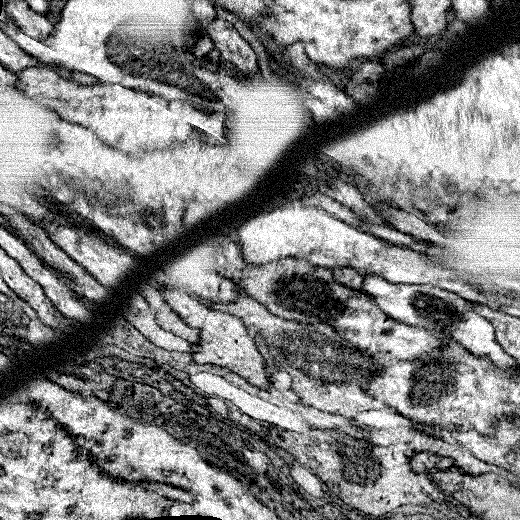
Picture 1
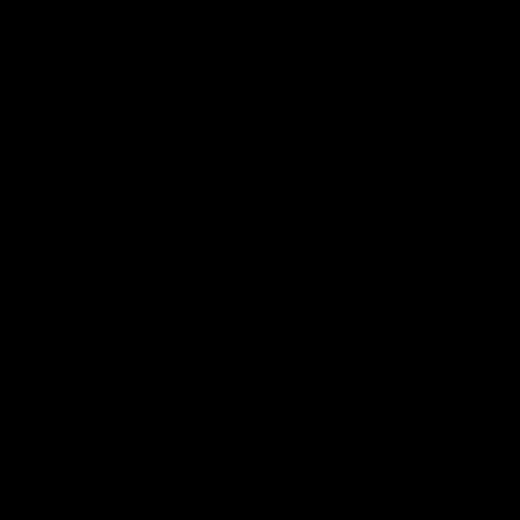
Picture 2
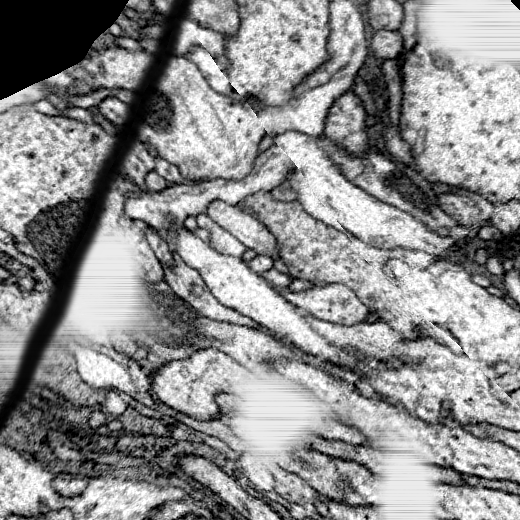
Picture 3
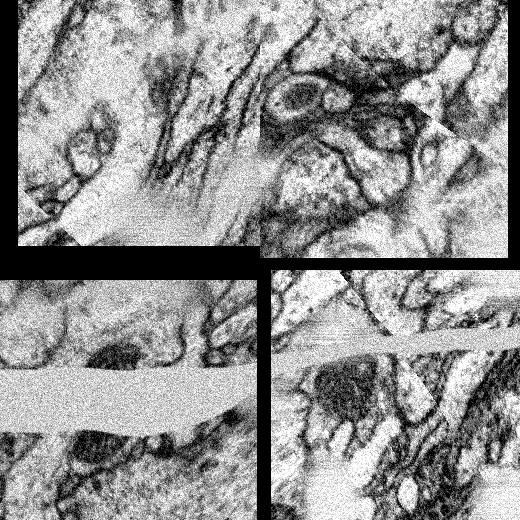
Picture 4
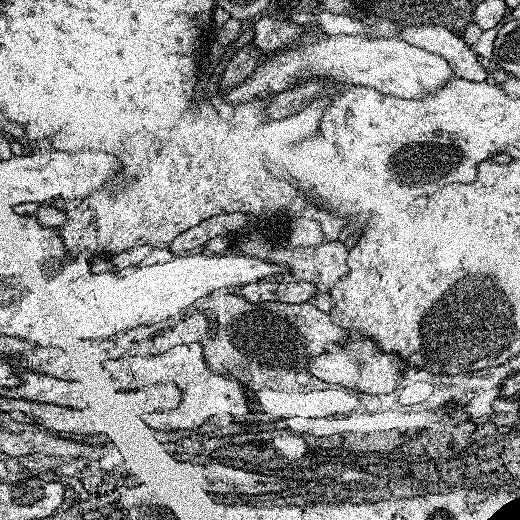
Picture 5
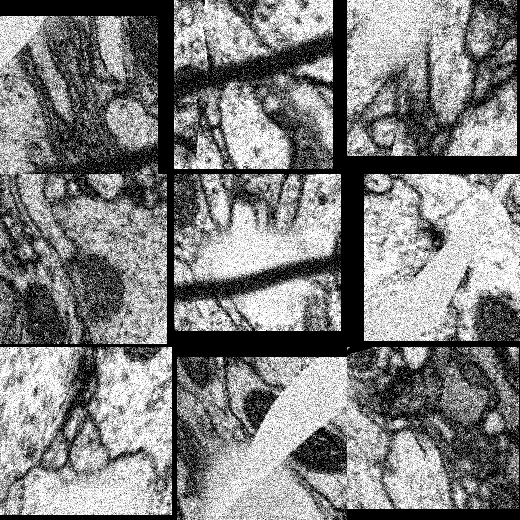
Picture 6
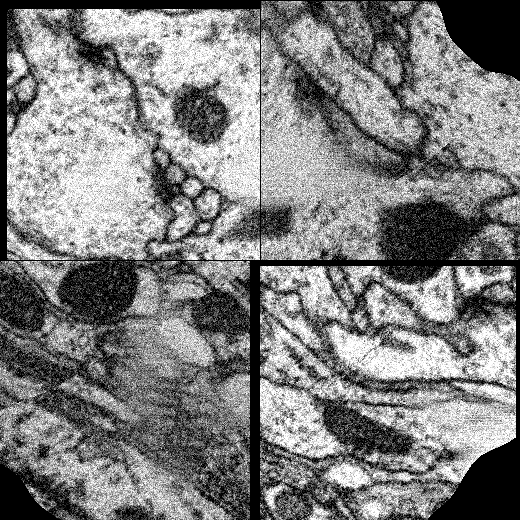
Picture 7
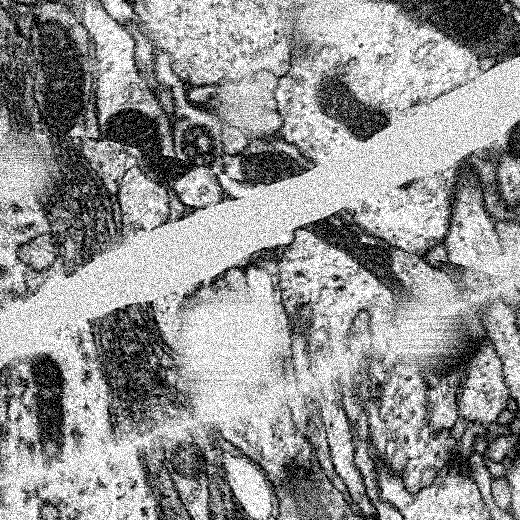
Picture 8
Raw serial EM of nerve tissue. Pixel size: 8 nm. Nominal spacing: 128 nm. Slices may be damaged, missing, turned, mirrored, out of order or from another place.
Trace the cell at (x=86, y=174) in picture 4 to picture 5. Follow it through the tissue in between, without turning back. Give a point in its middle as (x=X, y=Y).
(x=130, y=256)

